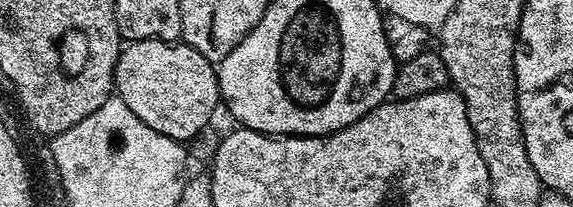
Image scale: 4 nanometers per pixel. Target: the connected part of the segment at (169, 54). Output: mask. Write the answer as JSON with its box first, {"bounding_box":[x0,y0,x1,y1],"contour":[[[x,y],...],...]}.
{"bounding_box":[114,40,220,144],"contour":[[[140,40],[131,42],[118,55],[114,69],[114,88],[117,97],[122,98],[128,106],[150,128],[156,128],[164,136],[174,138],[183,144],[203,133],[210,126],[212,108],[220,104],[218,92],[218,75],[215,67],[200,52],[191,46],[178,42],[161,42],[160,40]]]}

